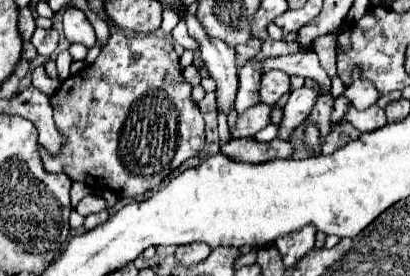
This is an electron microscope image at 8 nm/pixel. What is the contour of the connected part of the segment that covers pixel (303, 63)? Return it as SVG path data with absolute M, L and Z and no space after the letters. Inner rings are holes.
M315 52L309 54L289 54L289 56L273 56L255 62L261 72L269 70L283 70L287 74L299 74L303 78L313 78L325 92L329 92L331 78L319 66L319 58Z

